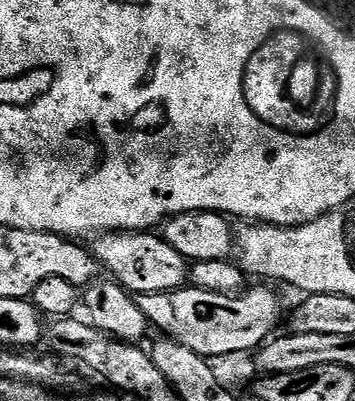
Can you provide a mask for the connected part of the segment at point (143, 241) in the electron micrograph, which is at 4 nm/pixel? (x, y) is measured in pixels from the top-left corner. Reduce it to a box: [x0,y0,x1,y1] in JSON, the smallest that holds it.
[90,231,190,296]

